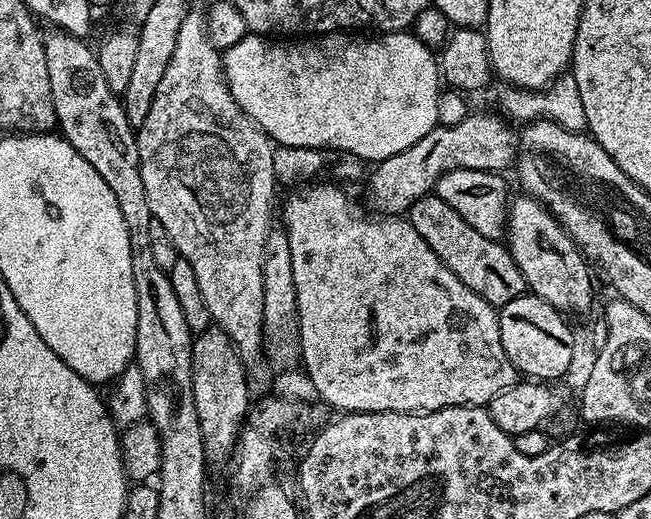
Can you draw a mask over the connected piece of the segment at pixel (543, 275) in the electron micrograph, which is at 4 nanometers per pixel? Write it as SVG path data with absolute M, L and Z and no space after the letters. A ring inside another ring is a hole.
M513 195L506 208L506 247L516 263L515 271L528 283L531 295L542 298L562 314L586 311L592 304L589 261L548 207L533 196L519 195Z

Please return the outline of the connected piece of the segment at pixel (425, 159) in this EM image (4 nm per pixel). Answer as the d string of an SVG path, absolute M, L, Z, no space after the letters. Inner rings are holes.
M473 111L463 118L462 122L454 126L439 125L426 134L426 138L418 138L414 146L406 146L402 154L394 154L390 158L379 161L376 168L371 169L367 177L368 192L372 195L372 204L380 214L404 214L408 208L423 196L429 195L435 189L436 180L442 178L450 170L465 168L466 170L482 170L483 172L495 172L504 174L515 165L518 155L518 132L512 129L513 125L507 119L499 120L496 116L487 116L484 112Z

